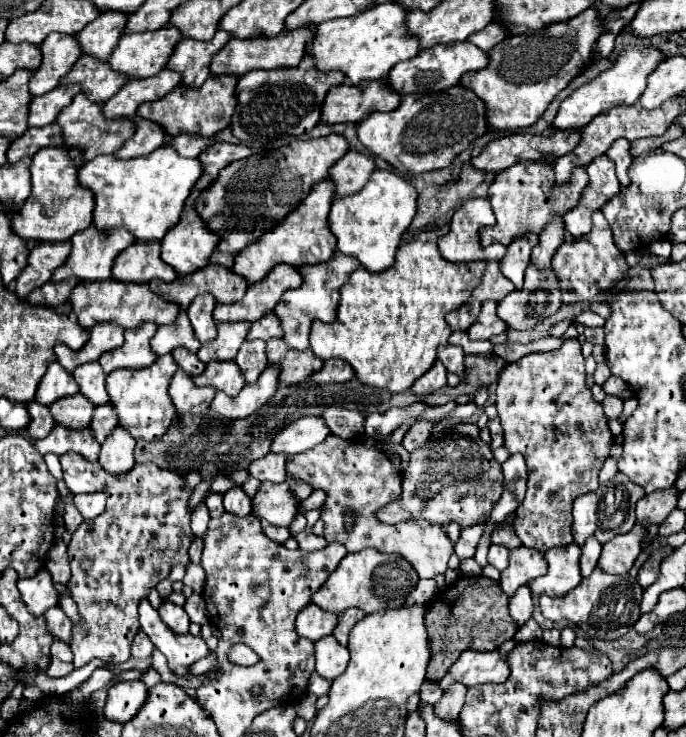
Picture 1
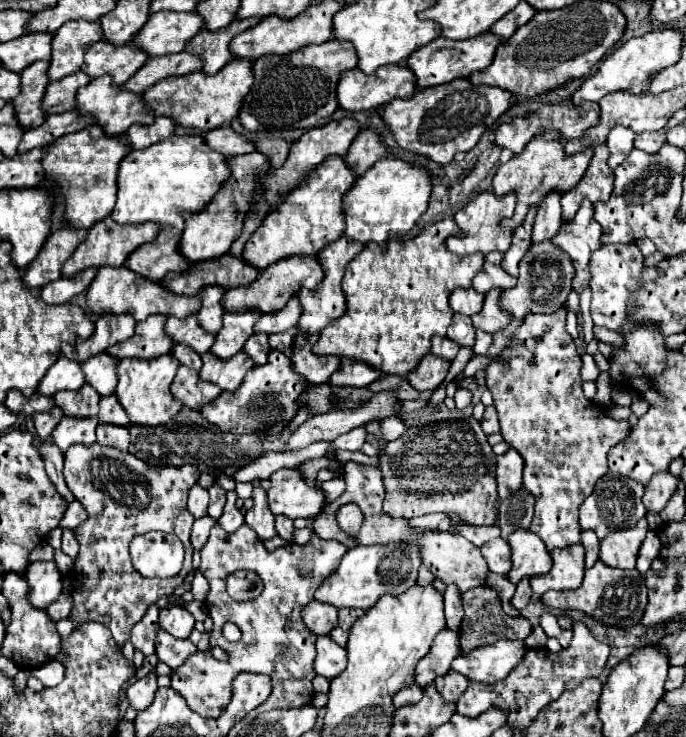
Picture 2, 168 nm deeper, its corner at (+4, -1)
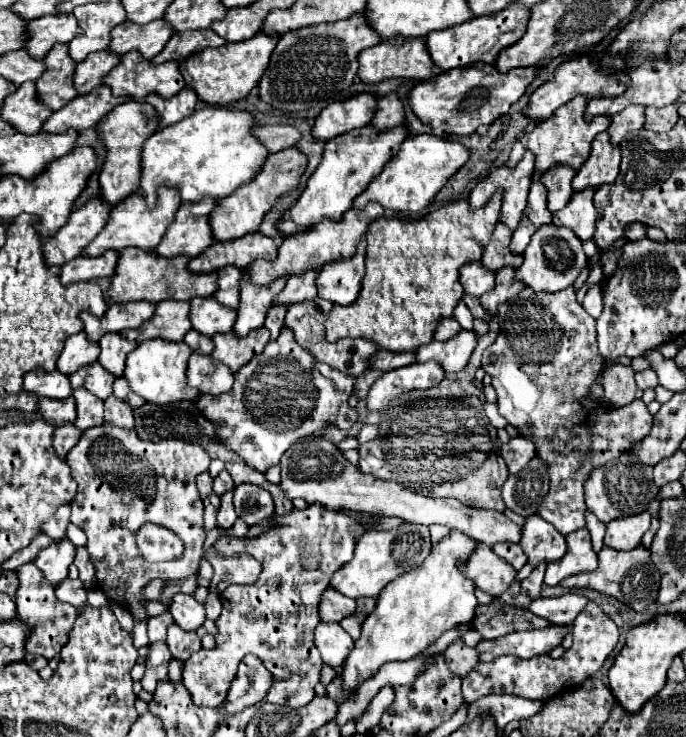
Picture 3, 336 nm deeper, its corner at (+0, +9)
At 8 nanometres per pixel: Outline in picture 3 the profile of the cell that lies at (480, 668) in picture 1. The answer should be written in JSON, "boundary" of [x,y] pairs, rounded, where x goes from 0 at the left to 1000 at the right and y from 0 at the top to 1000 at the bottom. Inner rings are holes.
{"boundary":[[[802,848],[787,856],[761,856],[761,859],[741,859],[738,864],[700,870],[694,875],[700,886],[700,897],[711,900],[729,889],[752,889],[758,894],[776,894],[784,889],[802,886],[808,878],[819,872],[825,864],[828,851]]]}

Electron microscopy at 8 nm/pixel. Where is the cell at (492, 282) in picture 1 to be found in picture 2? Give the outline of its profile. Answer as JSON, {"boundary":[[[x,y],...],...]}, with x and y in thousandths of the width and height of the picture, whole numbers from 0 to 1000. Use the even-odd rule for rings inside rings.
{"boundary":[[[714,343],[706,349],[706,360],[697,368],[697,373],[688,381],[688,392],[697,398],[708,400],[714,392],[743,392],[752,384],[752,376],[743,376],[732,362],[729,362],[732,346],[729,343]]]}

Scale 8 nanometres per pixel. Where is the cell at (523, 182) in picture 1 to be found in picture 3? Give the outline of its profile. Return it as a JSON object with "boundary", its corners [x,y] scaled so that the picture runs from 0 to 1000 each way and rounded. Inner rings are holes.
{"boundary":[[[843,129],[834,137],[828,137],[825,142],[819,142],[810,153],[805,153],[796,164],[787,164],[773,180],[764,180],[749,194],[749,202],[746,202],[741,224],[749,227],[761,216],[761,202],[773,202],[781,210],[781,232],[787,232],[787,235],[793,235],[796,229],[802,229],[802,227],[808,227],[813,221],[834,224],[837,229],[845,229],[848,221],[860,210],[860,197],[863,197],[866,186],[889,172],[889,159],[883,159],[883,156],[866,159],[866,164],[857,167],[854,159],[851,159],[854,140],[857,140],[857,134],[851,129]]]}

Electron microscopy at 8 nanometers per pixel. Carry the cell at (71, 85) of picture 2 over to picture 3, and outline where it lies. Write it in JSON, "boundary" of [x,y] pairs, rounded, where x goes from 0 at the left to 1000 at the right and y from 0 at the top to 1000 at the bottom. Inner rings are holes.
{"boundary":[[[155,69],[131,72],[131,77],[117,83],[108,99],[108,118],[114,129],[125,129],[134,121],[146,118],[155,99],[160,99],[163,91],[172,88],[172,83],[175,77],[166,77],[166,72],[155,72]]]}

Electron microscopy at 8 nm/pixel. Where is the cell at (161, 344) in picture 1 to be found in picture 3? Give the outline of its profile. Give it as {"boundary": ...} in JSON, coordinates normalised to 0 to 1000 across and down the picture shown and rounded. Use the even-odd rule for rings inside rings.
{"boundary":[[[283,403],[277,436],[286,449],[294,455],[315,455],[315,452],[335,452],[341,446],[341,419],[329,419],[327,414],[318,414],[312,403]]]}

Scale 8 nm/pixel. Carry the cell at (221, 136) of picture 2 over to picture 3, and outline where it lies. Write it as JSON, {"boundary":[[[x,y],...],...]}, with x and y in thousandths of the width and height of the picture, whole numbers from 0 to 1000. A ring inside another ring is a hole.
{"boundary":[[[385,170],[373,175],[373,186],[382,189],[382,194],[397,202],[397,208],[402,208],[429,199],[440,189],[440,180],[423,170]]]}

